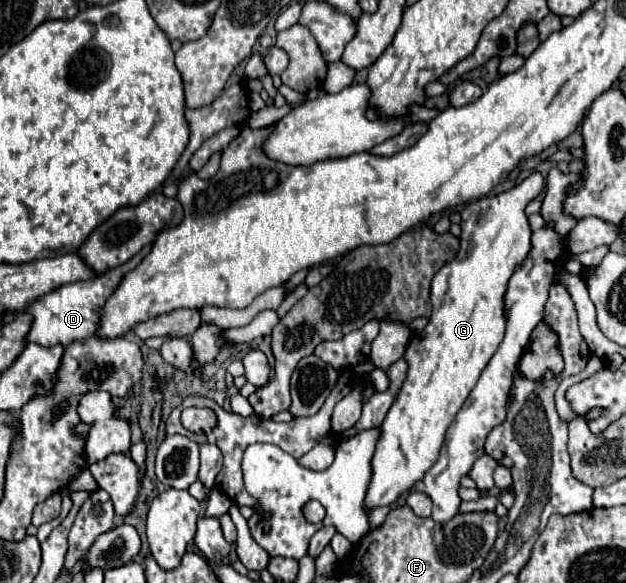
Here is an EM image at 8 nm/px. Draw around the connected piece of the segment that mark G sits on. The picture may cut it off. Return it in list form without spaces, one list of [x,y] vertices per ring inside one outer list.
[[[534,171],[510,191],[504,191],[496,197],[476,199],[462,209],[460,251],[432,279],[430,323],[422,333],[414,333],[410,339],[410,345],[404,353],[404,359],[408,361],[408,377],[380,427],[380,443],[376,445],[376,453],[372,459],[372,483],[364,501],[366,509],[394,503],[402,491],[408,491],[416,481],[424,477],[424,471],[432,467],[432,463],[436,463],[436,455],[444,443],[448,425],[464,405],[480,373],[484,371],[490,357],[496,353],[496,347],[504,339],[504,297],[508,281],[524,265],[532,249],[532,229],[524,209],[544,191],[544,187],[544,175]]]

